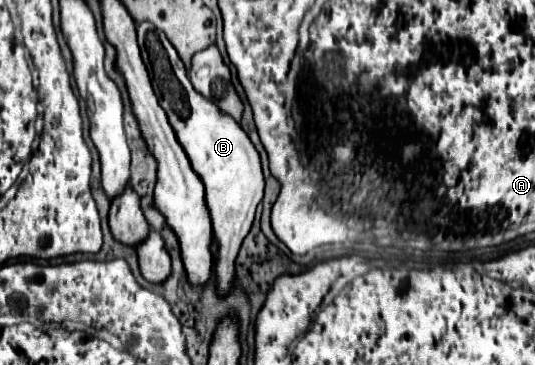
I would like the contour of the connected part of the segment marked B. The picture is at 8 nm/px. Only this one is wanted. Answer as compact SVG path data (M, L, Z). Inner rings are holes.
M141 23L137 27L137 39L157 99L161 101L161 107L165 109L169 123L173 125L177 139L181 141L191 161L193 171L201 177L205 185L205 201L213 221L213 235L219 245L215 271L217 279L221 281L221 295L225 295L235 275L237 253L245 235L251 229L255 209L263 199L265 181L261 173L259 153L247 133L231 117L225 117L209 99L201 97L193 89L183 61L179 59L175 47L169 43L165 33L153 29L153 25L149 23Z

